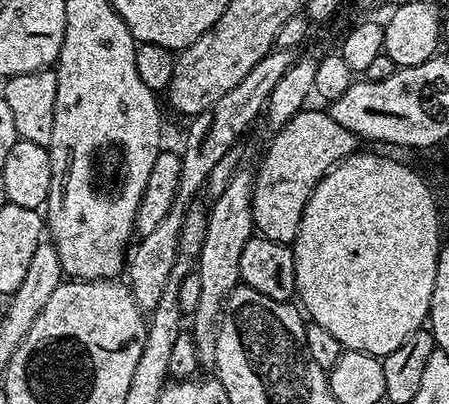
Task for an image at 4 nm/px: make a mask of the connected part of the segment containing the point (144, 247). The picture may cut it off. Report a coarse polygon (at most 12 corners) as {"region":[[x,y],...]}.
{"region":[[298,48],[263,61],[188,120],[175,201],[127,259],[163,281],[179,261],[183,217],[211,169],[262,116]]}

